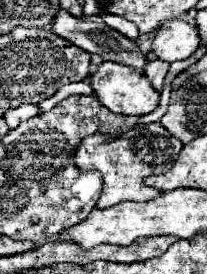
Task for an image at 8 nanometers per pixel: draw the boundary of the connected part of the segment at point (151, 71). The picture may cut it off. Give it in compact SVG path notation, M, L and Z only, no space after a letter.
M159 59L149 61L149 65L145 67L145 75L149 77L149 83L157 89L157 93L161 93L161 89L163 89L163 77L165 77L167 69L169 69L169 63L159 61Z

